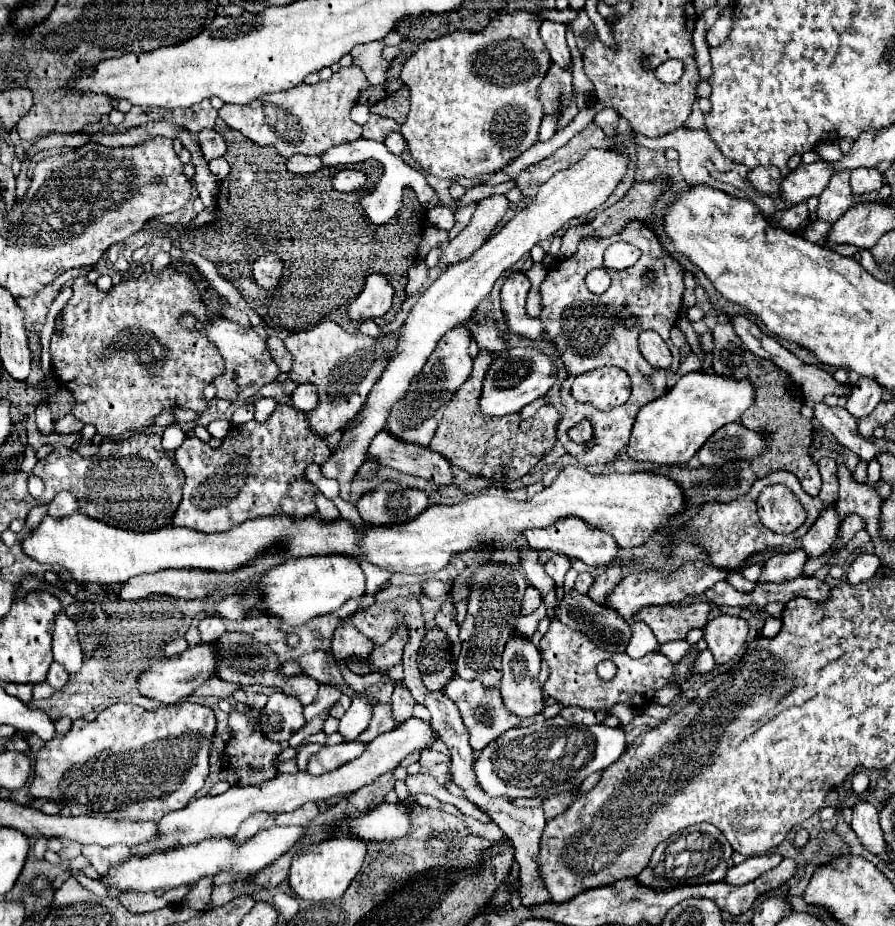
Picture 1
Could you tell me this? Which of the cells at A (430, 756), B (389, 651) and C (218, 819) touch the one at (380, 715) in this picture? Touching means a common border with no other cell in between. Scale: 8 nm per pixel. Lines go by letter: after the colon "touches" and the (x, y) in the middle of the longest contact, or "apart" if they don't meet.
A: apart
B: apart
C: touches (381, 734)

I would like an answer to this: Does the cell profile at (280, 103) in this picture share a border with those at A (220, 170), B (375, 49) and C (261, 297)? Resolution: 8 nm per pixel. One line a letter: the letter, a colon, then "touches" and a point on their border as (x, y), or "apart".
A: apart
B: touches (363, 73)
C: touches (250, 139)

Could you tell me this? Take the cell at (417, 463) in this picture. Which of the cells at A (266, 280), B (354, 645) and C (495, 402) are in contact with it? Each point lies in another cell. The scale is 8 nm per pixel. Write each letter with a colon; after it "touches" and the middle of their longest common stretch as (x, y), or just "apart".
A: apart
B: apart
C: apart

